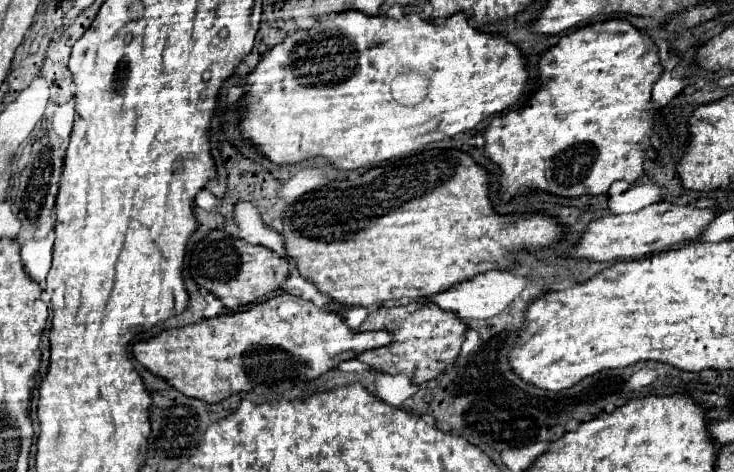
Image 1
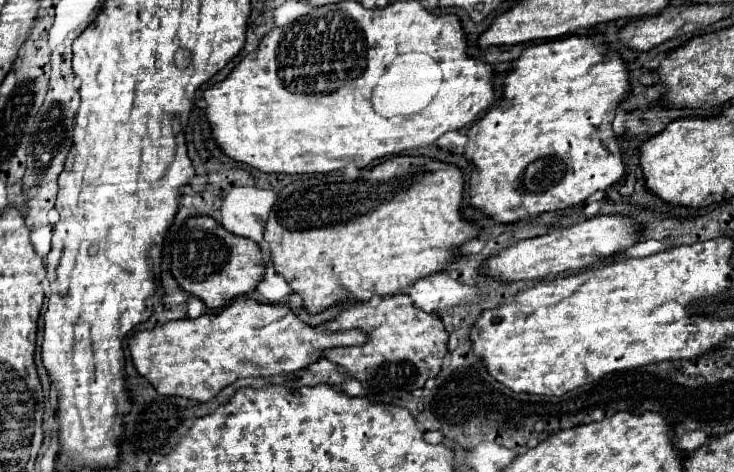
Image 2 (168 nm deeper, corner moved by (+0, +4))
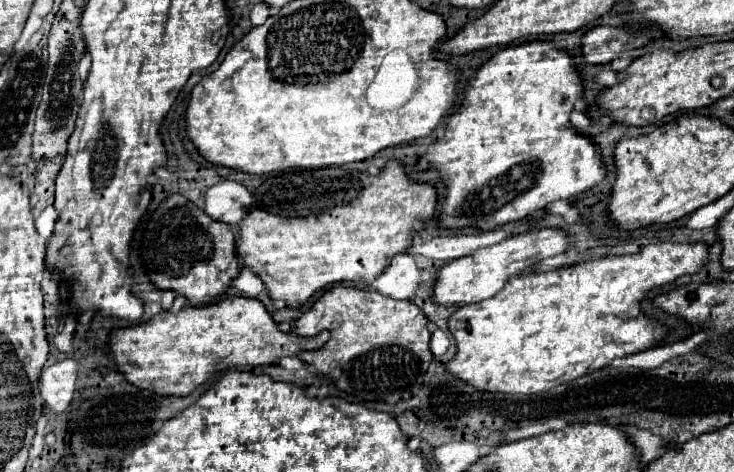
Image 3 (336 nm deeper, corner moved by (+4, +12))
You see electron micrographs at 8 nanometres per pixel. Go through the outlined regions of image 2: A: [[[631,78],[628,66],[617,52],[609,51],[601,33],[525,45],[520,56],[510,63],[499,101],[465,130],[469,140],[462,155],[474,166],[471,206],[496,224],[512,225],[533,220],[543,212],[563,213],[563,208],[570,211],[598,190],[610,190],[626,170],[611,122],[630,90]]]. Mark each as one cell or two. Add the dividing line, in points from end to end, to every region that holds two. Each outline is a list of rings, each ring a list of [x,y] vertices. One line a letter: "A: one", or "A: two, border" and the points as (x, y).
A: one

